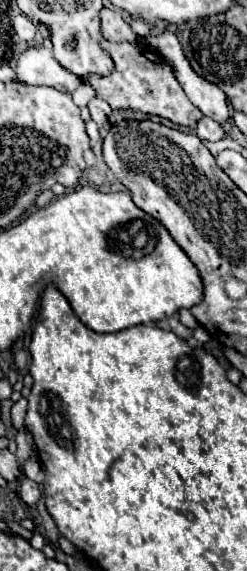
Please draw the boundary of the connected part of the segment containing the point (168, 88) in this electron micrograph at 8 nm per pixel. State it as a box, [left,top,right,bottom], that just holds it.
[88,39,204,127]

